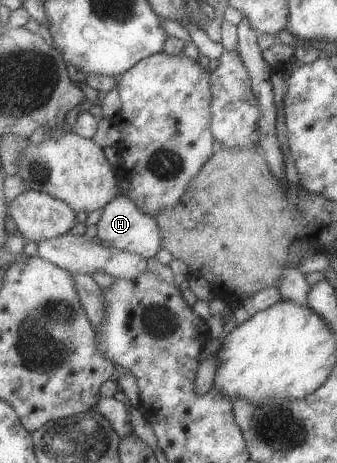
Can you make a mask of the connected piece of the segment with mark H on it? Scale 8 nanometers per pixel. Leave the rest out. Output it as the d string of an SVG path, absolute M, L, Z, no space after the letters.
M118 195L104 206L100 217L95 224L96 238L108 246L130 254L137 254L149 259L160 249L160 229L156 226L155 218L136 208L128 197Z

